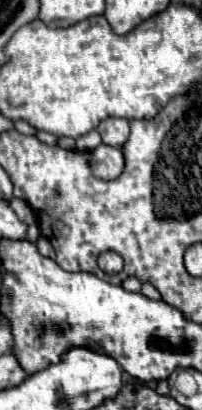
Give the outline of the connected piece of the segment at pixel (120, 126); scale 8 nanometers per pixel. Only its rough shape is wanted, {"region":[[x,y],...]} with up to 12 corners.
{"region":[[109,117],[99,123],[105,145],[121,147],[129,137],[129,121]]}

